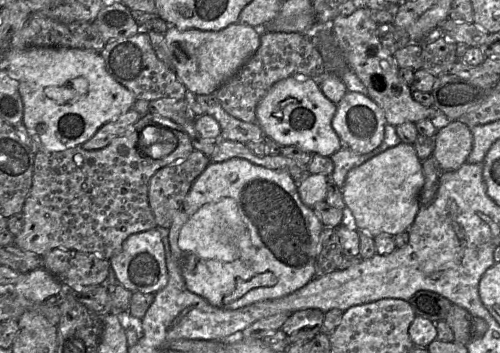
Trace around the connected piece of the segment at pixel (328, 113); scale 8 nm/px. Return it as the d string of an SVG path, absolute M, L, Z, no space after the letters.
M295 75L270 87L257 105L256 122L264 135L282 146L295 146L311 154L330 157L343 147L331 125L336 110L337 105L323 94L314 78Z

